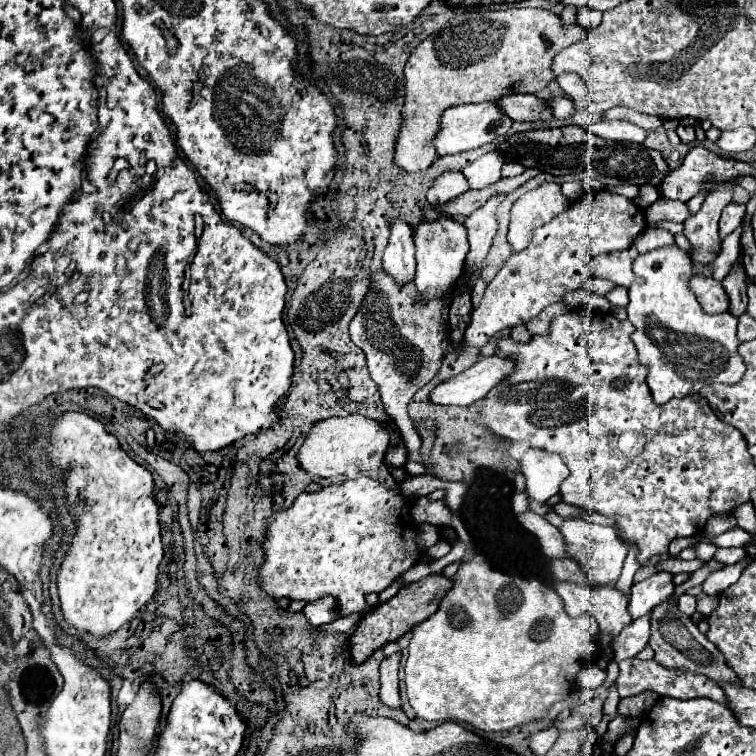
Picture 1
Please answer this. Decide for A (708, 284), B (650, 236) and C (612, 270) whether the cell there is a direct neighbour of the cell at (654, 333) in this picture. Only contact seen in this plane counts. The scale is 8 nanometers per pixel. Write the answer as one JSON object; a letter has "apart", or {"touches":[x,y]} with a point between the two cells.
{"A":{"touches":[699,302]},"B":{"touches":[655,248]},"C":{"touches":[632,267]}}

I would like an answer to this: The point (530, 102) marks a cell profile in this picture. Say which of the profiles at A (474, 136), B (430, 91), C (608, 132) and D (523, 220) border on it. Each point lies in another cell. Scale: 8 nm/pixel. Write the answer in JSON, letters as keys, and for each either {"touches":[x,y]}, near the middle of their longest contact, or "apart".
{"A":{"touches":[502,112]},"B":{"touches":[512,93]},"C":"apart","D":"apart"}

